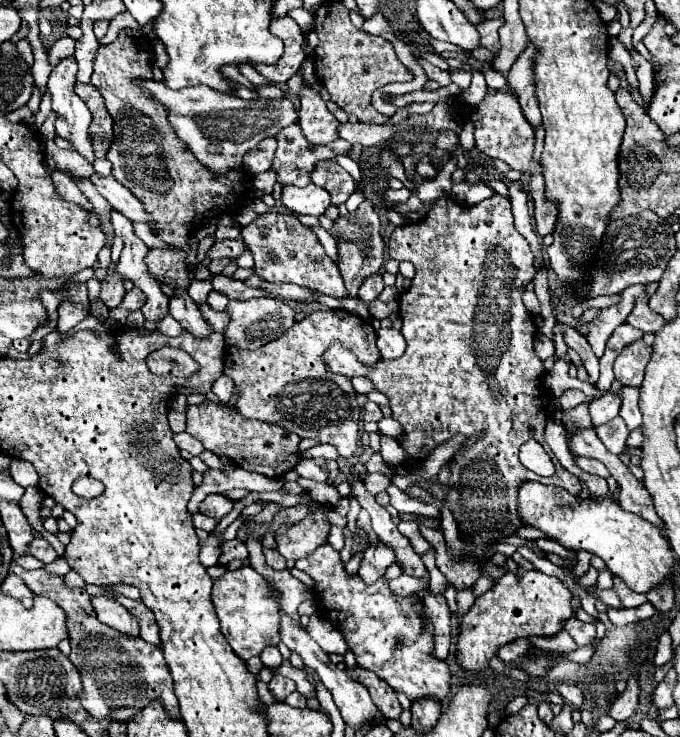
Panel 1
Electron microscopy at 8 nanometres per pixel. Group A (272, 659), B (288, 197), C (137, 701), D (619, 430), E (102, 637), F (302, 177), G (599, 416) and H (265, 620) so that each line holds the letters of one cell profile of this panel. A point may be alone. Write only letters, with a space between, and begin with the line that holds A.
A
B
C E
D
F
G
H

